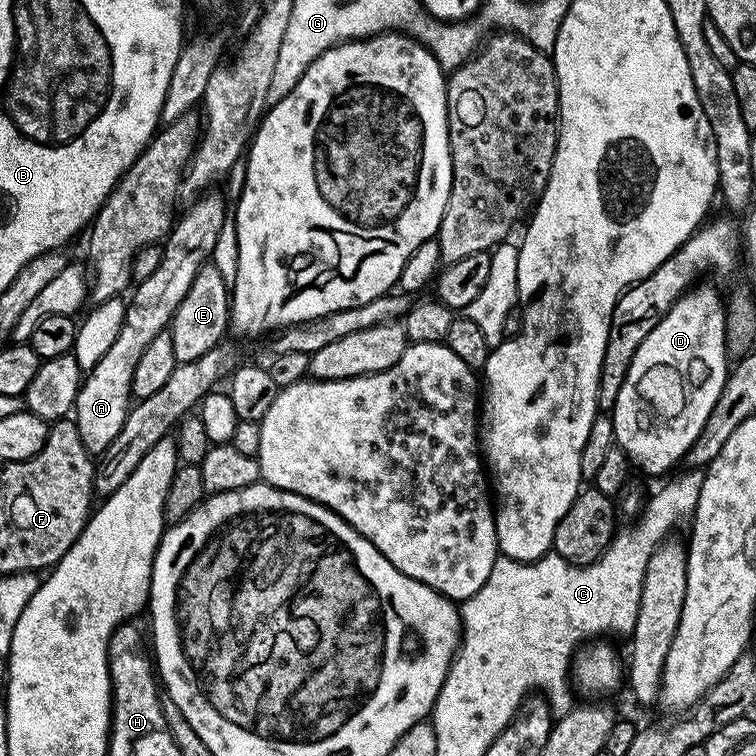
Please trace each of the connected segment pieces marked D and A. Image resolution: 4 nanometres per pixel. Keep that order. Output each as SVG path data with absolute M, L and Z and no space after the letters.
M708 282L697 283L683 296L679 296L658 326L654 326L654 330L642 338L634 354L634 362L630 362L630 370L626 370L626 382L622 382L616 404L610 410L616 444L628 453L635 467L637 464L642 471L652 476L663 477L673 471L671 468L676 463L679 465L683 461L690 446L694 446L698 434L702 434L706 418L710 418L710 410L714 410L730 371L728 339L724 333L726 304L723 299L720 301L718 289L704 283Z
M216 190L191 201L185 208L188 209L179 215L163 241L164 253L162 262L158 262L158 270L131 289L132 301L127 301L118 338L114 338L110 350L106 350L102 362L94 365L83 377L80 392L76 396L74 419L78 434L82 434L82 446L86 446L90 453L103 454L110 442L118 438L134 400L132 379L138 367L138 358L142 358L142 354L146 354L146 346L150 346L150 342L154 342L154 338L158 338L158 334L171 325L174 310L178 310L178 302L186 298L186 290L190 290L190 282L194 282L201 266L209 263L214 242L218 242L218 234L222 234L226 213L224 200Z

